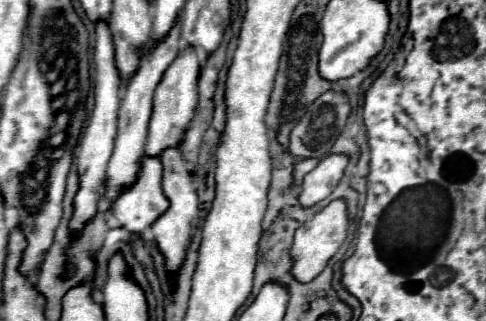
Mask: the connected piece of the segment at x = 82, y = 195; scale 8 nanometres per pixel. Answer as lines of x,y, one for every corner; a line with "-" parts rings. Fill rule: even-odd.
104,21
96,23
96,53
94,53
94,61
96,61
96,107
90,115
90,123
84,129
84,135
80,139
78,145
78,191
74,195
74,213
72,219
68,223
70,229
70,237
80,237
84,225
98,213
98,189
106,177
106,167
108,167
108,159
112,157
112,149
114,149
114,139
116,139
116,121
118,121
118,107
120,107
120,91
122,91
122,79
116,71
114,65
114,43
112,43
112,35
110,29
106,27

